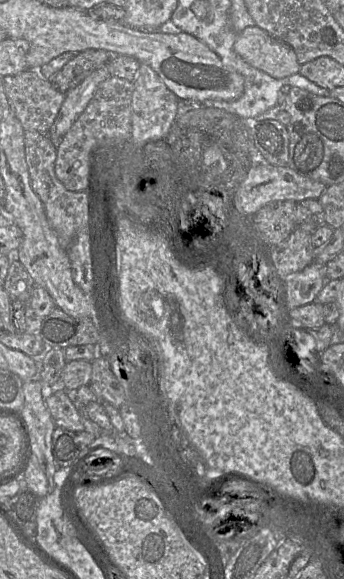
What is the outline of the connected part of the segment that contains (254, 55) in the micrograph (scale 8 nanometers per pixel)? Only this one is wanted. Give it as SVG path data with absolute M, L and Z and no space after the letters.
M256 25L246 27L237 35L234 51L248 64L276 79L298 73L301 67L288 44Z

